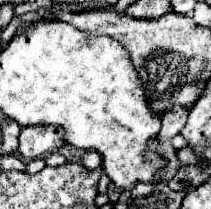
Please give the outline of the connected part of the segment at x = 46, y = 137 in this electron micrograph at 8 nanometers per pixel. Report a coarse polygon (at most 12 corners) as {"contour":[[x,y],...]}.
{"contour":[[26,127],[18,153],[26,161],[64,147],[58,127]]}

